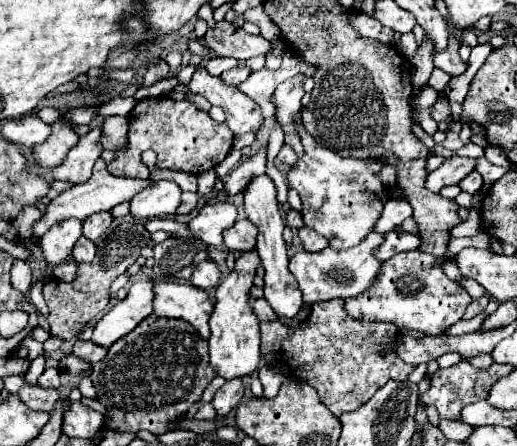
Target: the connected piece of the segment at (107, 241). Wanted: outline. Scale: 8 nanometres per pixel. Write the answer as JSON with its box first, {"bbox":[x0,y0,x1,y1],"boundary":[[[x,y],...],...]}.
{"bbox":[43,220,151,340],"boundary":[[[139,220],[121,222],[111,234],[107,234],[97,244],[95,260],[87,262],[87,264],[79,264],[75,282],[67,284],[57,278],[51,278],[43,286],[43,296],[49,306],[47,322],[51,326],[51,336],[57,336],[61,340],[73,340],[73,338],[77,338],[77,334],[81,332],[81,328],[85,324],[89,324],[95,316],[105,312],[111,302],[111,294],[109,294],[111,282],[139,258],[141,250],[145,246],[149,246],[149,242],[151,242],[151,234],[145,230],[143,222],[139,222]]]}

